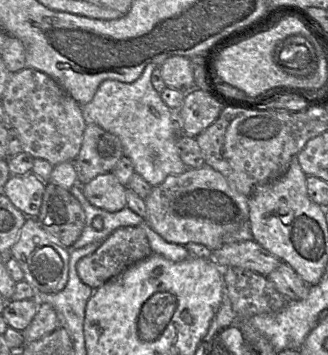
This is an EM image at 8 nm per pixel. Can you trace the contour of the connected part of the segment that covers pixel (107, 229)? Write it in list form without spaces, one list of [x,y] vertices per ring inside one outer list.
[[[75,183],[69,191],[81,204],[85,213],[85,226],[71,249],[80,249],[84,246],[106,239],[114,230],[125,226],[138,226],[145,220],[128,207],[117,212],[93,206],[83,195],[80,183]]]

